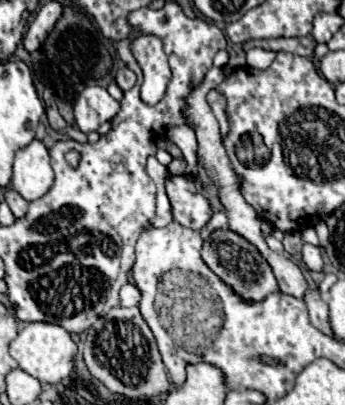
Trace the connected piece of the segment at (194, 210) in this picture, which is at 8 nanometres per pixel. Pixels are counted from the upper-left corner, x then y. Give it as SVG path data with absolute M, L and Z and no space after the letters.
M168 176L166 192L172 204L174 222L190 230L202 230L212 218L214 212L210 208L210 202L196 190L192 176Z

